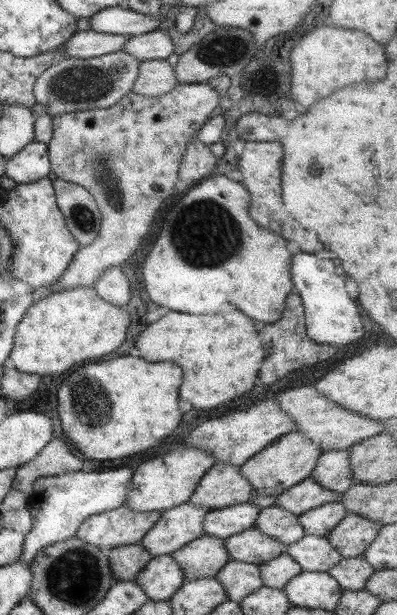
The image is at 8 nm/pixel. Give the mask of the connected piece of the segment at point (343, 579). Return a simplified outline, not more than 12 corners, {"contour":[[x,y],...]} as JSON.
{"contour":[[361,556],[327,571],[342,591],[364,590],[374,569]]}

